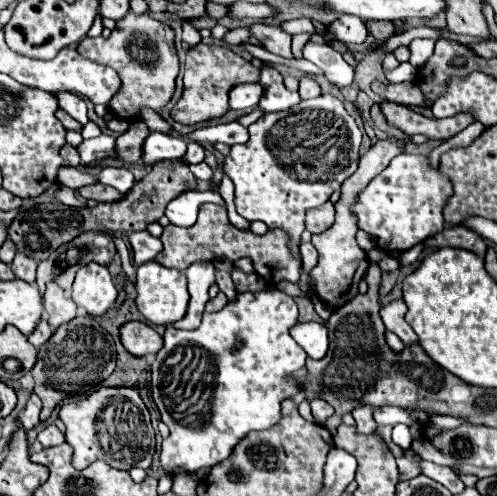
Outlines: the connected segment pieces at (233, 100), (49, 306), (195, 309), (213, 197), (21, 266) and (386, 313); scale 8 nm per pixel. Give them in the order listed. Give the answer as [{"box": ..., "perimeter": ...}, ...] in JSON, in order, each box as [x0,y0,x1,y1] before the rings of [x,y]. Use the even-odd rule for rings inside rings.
[{"box":[230,82,262,110],"perimeter":[[[258,82],[236,84],[236,86],[230,90],[230,108],[232,108],[232,110],[256,108],[260,96],[262,96],[262,86],[260,86]]]},{"box":[44,282,78,328],"perimeter":[[[50,282],[46,286],[44,308],[48,314],[48,324],[54,328],[58,328],[60,324],[66,324],[78,316],[78,306],[72,302],[72,298],[56,282]]]},{"box":[172,262,214,330],"perimeter":[[[196,262],[190,268],[186,268],[186,276],[190,292],[188,312],[182,320],[174,322],[172,326],[182,330],[194,330],[202,322],[204,304],[208,302],[208,288],[214,284],[214,266],[210,262]]]},{"box":[166,192,224,228],"perimeter":[[[184,192],[182,196],[176,196],[170,204],[168,204],[168,208],[166,208],[166,216],[168,216],[168,220],[172,222],[172,224],[176,224],[176,226],[184,226],[184,228],[188,228],[190,224],[194,224],[196,222],[196,214],[198,214],[198,206],[202,204],[202,202],[214,202],[214,204],[218,204],[220,206],[220,202],[224,202],[222,200],[222,196],[218,194],[218,192]]]},{"box":[10,254,36,284],"perimeter":[[[16,254],[10,268],[16,274],[16,278],[22,278],[24,282],[34,284],[34,280],[36,280],[36,262],[32,258],[28,258],[24,254]]]},{"box":[382,298,418,346],"perimeter":[[[398,298],[390,304],[386,304],[386,308],[382,308],[382,316],[384,316],[384,322],[386,322],[386,328],[394,334],[398,334],[406,346],[414,344],[418,340],[416,332],[412,330],[412,326],[404,320],[404,314],[406,314],[406,302],[404,298]]]}]

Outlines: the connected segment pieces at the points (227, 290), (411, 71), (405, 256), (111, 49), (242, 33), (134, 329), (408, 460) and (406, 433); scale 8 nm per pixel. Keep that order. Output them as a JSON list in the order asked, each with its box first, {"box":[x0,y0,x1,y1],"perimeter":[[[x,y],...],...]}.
[{"box":[216,270,236,300],"perimeter":[[[218,270],[218,272],[216,272],[216,284],[218,284],[218,288],[228,296],[228,300],[234,300],[234,298],[236,298],[236,290],[234,290],[230,272],[222,272],[222,270]]]},{"box":[388,62,416,84],"perimeter":[[[402,62],[396,70],[388,72],[388,82],[392,84],[398,84],[398,82],[414,82],[414,76],[416,76],[416,68],[408,62]]]},{"box":[399,243,424,266],"perimeter":[[[423,243],[416,244],[406,252],[403,252],[400,259],[399,259],[399,264],[402,266],[408,266],[411,263],[415,262],[418,260],[421,252],[424,249]]]},{"box":[76,12,178,122],"perimeter":[[[128,12],[126,18],[116,22],[116,28],[112,30],[110,38],[84,38],[76,50],[80,56],[86,56],[96,64],[110,66],[118,72],[122,86],[120,92],[108,104],[108,110],[116,118],[140,122],[142,108],[162,110],[170,102],[174,94],[174,80],[178,76],[178,56],[174,48],[172,28],[158,22],[156,18],[148,14],[136,16]]]},{"box":[224,28,258,46],"perimeter":[[[244,28],[228,30],[228,32],[226,32],[226,36],[224,36],[224,42],[226,42],[228,46],[236,46],[236,44],[242,44],[242,42],[254,42],[254,44],[258,44],[258,40],[256,40],[256,38],[252,38],[252,36],[250,36],[250,32],[248,32],[248,30],[244,30]]]},{"box":[120,322,164,356],"perimeter":[[[126,322],[126,324],[122,324],[120,340],[122,340],[124,348],[134,356],[156,354],[164,344],[162,336],[152,326],[144,324],[144,322]]]},{"box":[398,452,420,480],"perimeter":[[[406,452],[404,458],[398,458],[398,472],[400,472],[400,480],[410,480],[414,476],[420,474],[418,468],[418,456],[414,456],[414,452]]]},{"box":[392,424,412,448],"perimeter":[[[396,424],[394,426],[394,430],[392,430],[392,440],[398,444],[398,446],[402,446],[402,448],[410,448],[410,442],[412,442],[412,434],[410,434],[410,430],[408,430],[408,426],[406,424]]]}]

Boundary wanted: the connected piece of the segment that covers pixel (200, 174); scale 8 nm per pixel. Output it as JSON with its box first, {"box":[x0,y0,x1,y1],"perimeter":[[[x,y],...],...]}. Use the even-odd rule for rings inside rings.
{"box":[190,162,214,182],"perimeter":[[[206,162],[192,164],[192,166],[190,166],[190,170],[192,170],[192,174],[196,176],[196,180],[200,180],[200,182],[208,182],[208,180],[212,180],[212,176],[214,176],[212,168],[210,168]]]}

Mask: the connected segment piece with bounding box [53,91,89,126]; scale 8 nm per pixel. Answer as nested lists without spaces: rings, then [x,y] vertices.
[[[64,91],[53,93],[59,100],[59,107],[66,111],[82,126],[89,122],[87,115],[88,109],[85,101],[78,95]]]

